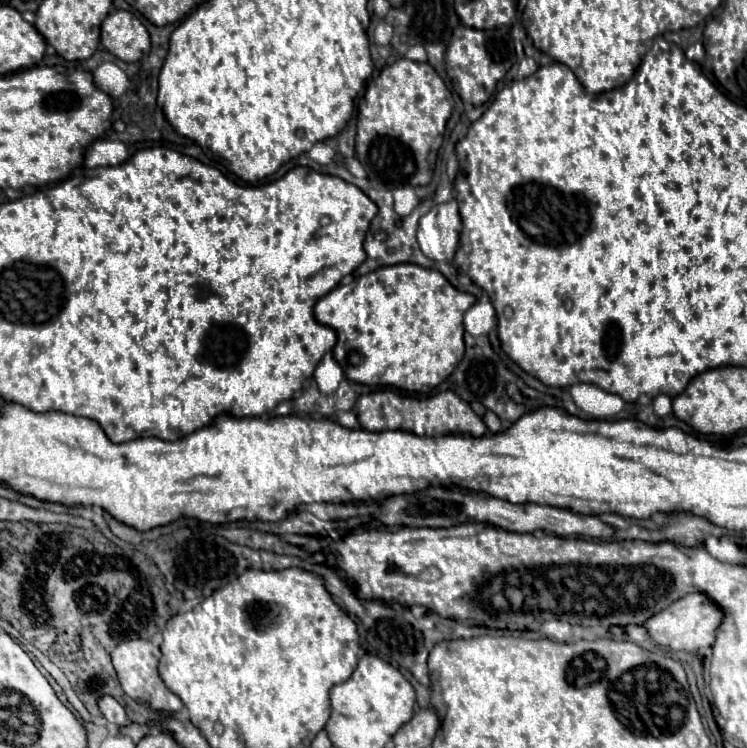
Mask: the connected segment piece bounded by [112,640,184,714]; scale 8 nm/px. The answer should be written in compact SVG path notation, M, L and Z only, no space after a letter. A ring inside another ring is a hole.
M126 640L116 646L112 652L112 664L116 668L118 680L122 684L122 690L136 702L148 704L156 712L166 712L166 714L176 714L184 708L182 700L174 696L166 684L158 676L158 660L160 660L160 648L154 646L148 640Z

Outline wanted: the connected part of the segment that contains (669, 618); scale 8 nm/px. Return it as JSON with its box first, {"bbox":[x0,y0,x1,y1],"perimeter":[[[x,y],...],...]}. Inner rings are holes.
{"bbox":[644,592,724,652],"perimeter":[[[694,592],[694,594],[686,594],[684,598],[672,602],[662,612],[648,618],[648,622],[644,622],[644,628],[646,628],[648,636],[660,646],[668,646],[674,652],[680,652],[680,650],[698,652],[700,648],[708,648],[714,644],[714,636],[722,622],[722,616],[724,616],[722,610],[714,602],[710,602],[700,592]]]}

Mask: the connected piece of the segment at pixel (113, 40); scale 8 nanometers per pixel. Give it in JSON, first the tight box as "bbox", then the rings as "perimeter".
{"bbox":[102,10,150,62],"perimeter":[[[126,10],[112,12],[102,22],[102,44],[124,62],[138,62],[150,52],[150,36],[144,24]]]}

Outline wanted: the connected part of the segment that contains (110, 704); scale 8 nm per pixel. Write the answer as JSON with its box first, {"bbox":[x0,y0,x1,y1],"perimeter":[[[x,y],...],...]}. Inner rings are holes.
{"bbox":[98,696,132,728],"perimeter":[[[102,696],[98,704],[100,704],[100,710],[102,710],[104,718],[106,718],[110,724],[114,724],[114,726],[118,726],[118,728],[132,724],[132,720],[126,716],[126,710],[124,710],[124,708],[120,706],[120,702],[116,702],[112,696]]]}

